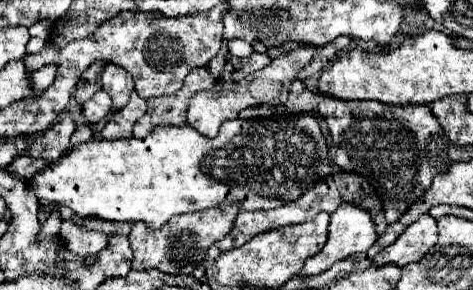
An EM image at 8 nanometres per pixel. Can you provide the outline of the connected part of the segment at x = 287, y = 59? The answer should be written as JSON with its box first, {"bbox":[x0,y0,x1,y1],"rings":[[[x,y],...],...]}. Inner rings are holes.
{"bbox":[186,45,316,137],"rings":[[[300,45],[300,47],[294,47],[290,53],[284,53],[276,59],[272,59],[272,63],[268,67],[252,73],[252,77],[244,77],[244,81],[216,81],[210,91],[196,93],[190,99],[190,109],[188,109],[188,121],[186,123],[190,127],[194,127],[198,133],[206,135],[206,137],[216,137],[222,121],[236,119],[242,109],[256,107],[256,105],[266,105],[266,103],[276,103],[276,105],[286,103],[290,87],[296,81],[298,71],[304,65],[308,65],[308,61],[312,61],[314,51],[316,49],[312,49],[310,45]]]}

